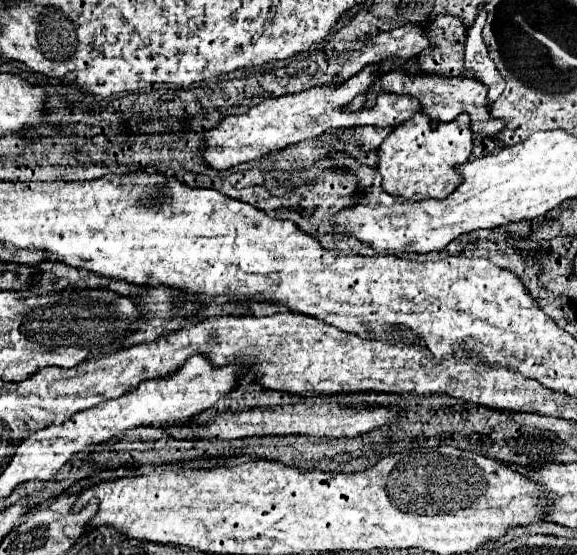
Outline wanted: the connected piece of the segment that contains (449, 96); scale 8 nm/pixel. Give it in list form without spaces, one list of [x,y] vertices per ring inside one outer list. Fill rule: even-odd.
[[[395,69],[391,73],[385,73],[381,79],[375,81],[373,87],[369,87],[369,91],[357,95],[349,107],[345,107],[345,111],[361,111],[361,109],[369,109],[375,105],[375,99],[379,93],[397,93],[397,95],[411,95],[421,103],[421,113],[425,113],[429,119],[437,119],[437,121],[453,121],[457,115],[467,113],[471,119],[471,131],[475,135],[483,135],[483,137],[493,137],[497,131],[501,131],[503,123],[489,117],[489,109],[487,109],[487,91],[483,83],[477,83],[477,79],[471,77],[441,77],[441,75],[411,75],[405,69]]]

